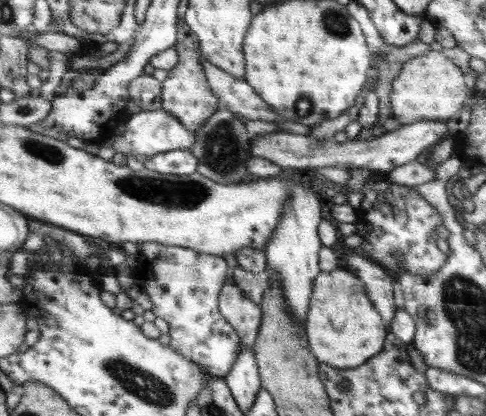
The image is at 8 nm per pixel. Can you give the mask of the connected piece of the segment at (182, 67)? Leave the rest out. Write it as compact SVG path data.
M178 20L177 25L176 43L172 49L178 53L178 62L168 71L167 78L161 82L161 109L175 115L189 131L194 132L216 114L219 99L215 93L211 93L212 88L204 71L205 59L200 50L200 40L183 20Z

